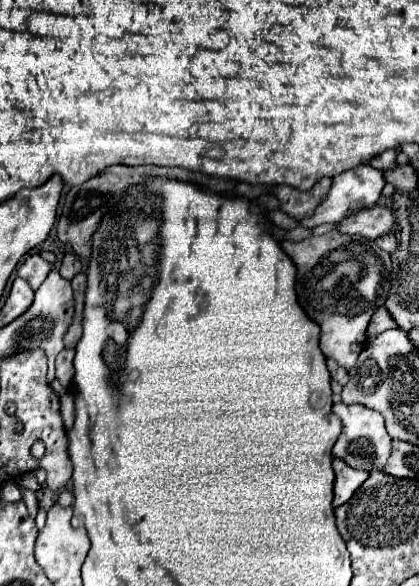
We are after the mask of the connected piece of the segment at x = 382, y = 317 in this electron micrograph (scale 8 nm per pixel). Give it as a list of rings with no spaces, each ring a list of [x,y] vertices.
[[[378,307],[376,313],[372,315],[372,321],[370,321],[370,325],[368,325],[366,335],[368,335],[368,337],[376,337],[376,335],[380,335],[382,331],[388,331],[388,329],[394,329],[394,327],[396,327],[396,321],[390,317],[388,309],[386,309],[386,307]]]

